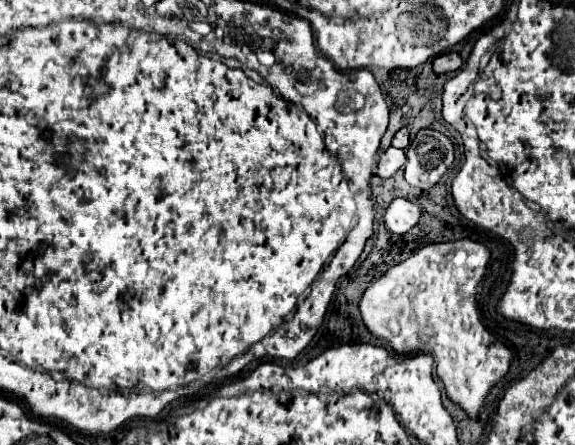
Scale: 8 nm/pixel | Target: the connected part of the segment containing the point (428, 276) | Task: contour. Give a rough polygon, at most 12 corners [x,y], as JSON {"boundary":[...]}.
{"boundary":[[426,245],[364,291],[398,355],[428,351],[470,417],[512,351],[482,325],[490,251]]}

